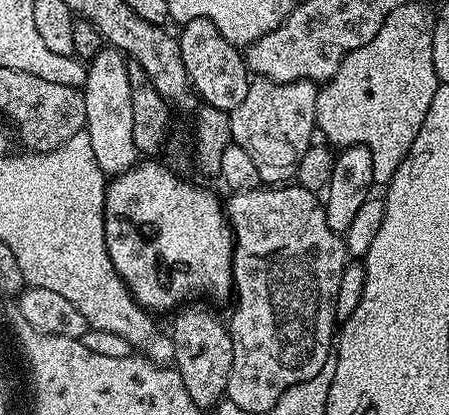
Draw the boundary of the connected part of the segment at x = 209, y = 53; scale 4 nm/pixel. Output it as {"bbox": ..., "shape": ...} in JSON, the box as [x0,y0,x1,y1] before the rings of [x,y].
{"bbox":[177,18,252,114],"shape":[[[197,18],[193,22],[182,25],[178,29],[177,39],[181,46],[181,62],[185,62],[187,79],[198,99],[206,107],[216,108],[225,114],[233,113],[241,102],[245,102],[245,94],[249,94],[252,77],[247,70],[244,55],[240,49],[213,26],[211,20]]]}

